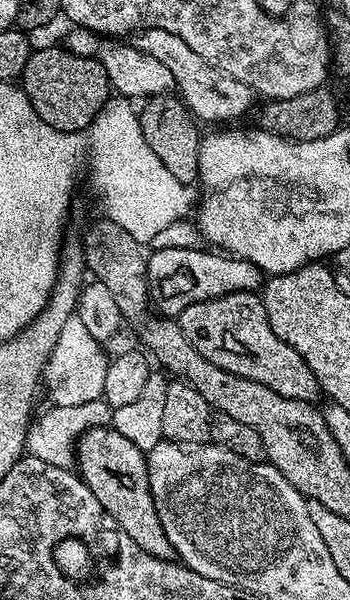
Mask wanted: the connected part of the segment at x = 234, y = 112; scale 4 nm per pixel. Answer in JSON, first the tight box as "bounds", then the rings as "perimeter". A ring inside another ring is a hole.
{"bounds":[132,27,256,125],"perimeter":[[[148,27],[133,36],[132,45],[140,53],[156,57],[156,61],[167,67],[168,73],[172,73],[174,78],[177,94],[195,120],[203,124],[206,122],[214,123],[210,125],[226,125],[229,124],[226,123],[229,119],[238,119],[250,110],[255,110],[256,92],[251,87],[244,85],[244,81],[236,81],[236,77],[216,69],[216,65],[208,65],[208,61],[204,61],[200,53],[192,53],[192,49],[188,49],[188,45],[184,45],[184,41],[176,37],[176,33],[168,33],[168,29]]]}

